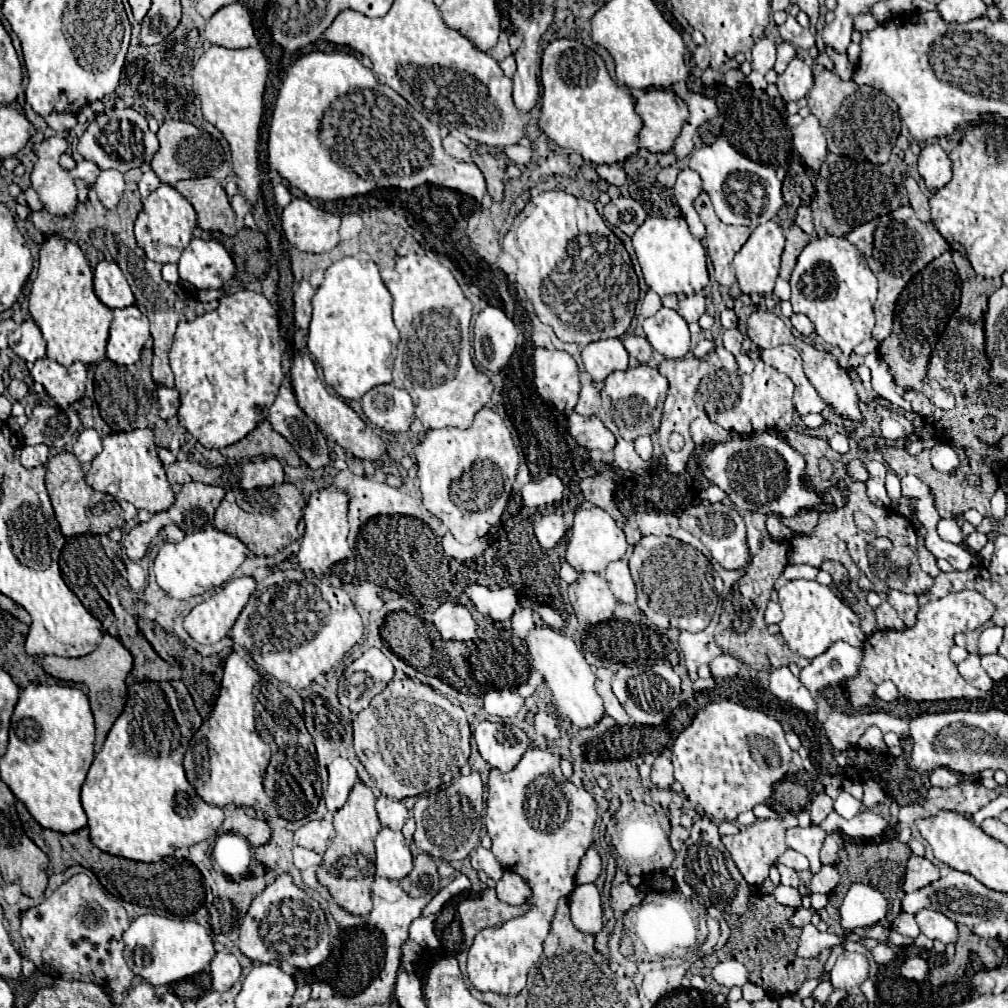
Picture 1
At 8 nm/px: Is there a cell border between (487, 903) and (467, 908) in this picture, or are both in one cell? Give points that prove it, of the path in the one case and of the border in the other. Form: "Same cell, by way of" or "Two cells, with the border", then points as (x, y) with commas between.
Same cell, by way of (477, 906)

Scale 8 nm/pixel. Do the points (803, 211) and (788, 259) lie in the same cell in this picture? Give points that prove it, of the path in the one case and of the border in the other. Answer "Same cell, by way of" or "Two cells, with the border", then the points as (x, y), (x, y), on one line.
Two cells, with the border (795, 225), (798, 225), (800, 228), (802, 228), (802, 230), (804, 230), (804, 232), (806, 232), (806, 234), (809, 234), (811, 237)

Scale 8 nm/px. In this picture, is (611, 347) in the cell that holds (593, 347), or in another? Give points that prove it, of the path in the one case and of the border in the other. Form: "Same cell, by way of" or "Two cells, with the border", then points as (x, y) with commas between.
Same cell, by way of (602, 347)

